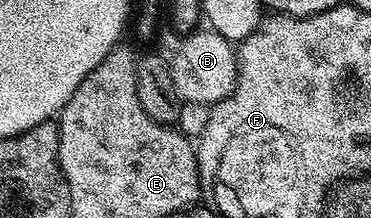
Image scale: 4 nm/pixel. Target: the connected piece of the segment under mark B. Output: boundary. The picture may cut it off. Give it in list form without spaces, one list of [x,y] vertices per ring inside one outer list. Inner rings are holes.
[[[201,28],[180,39],[181,47],[168,59],[171,84],[181,102],[212,107],[230,94],[237,83],[237,52],[232,41],[212,28]]]

